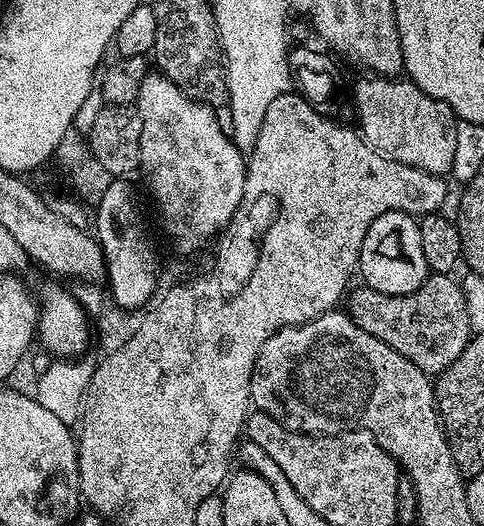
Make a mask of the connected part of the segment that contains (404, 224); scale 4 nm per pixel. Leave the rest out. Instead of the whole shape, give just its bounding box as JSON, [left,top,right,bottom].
[357,210,429,296]

